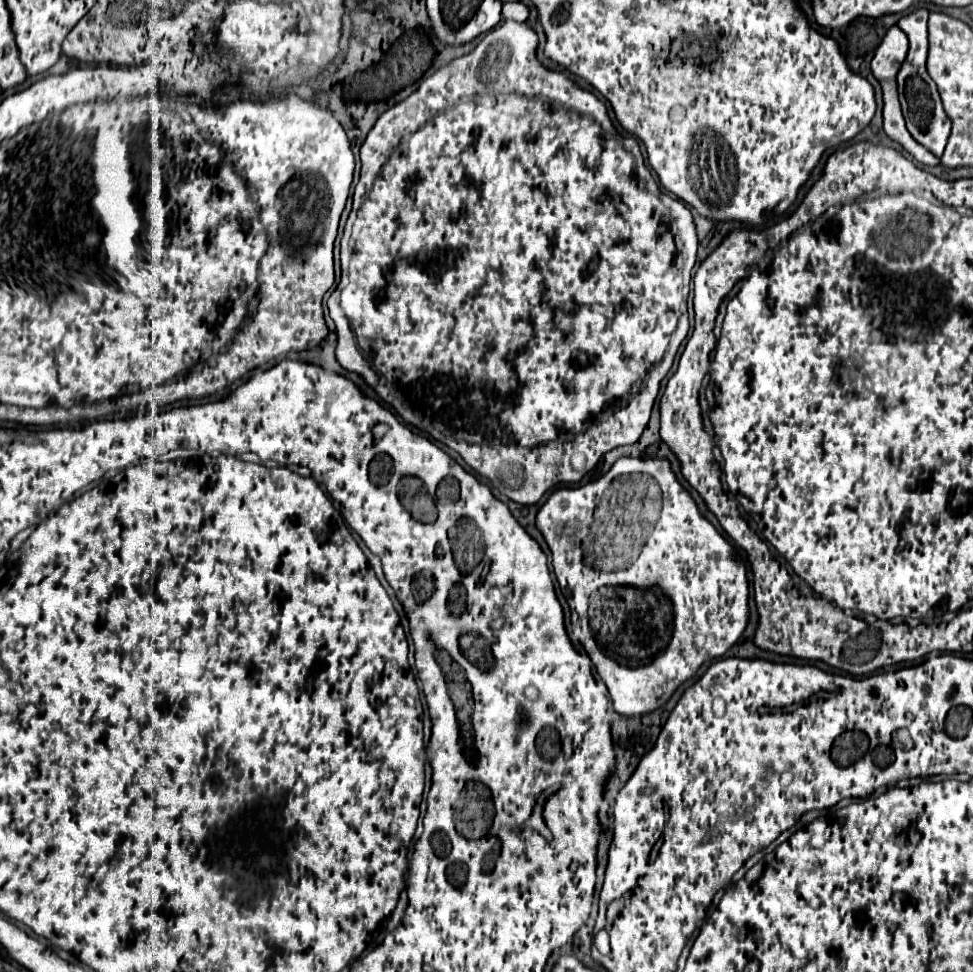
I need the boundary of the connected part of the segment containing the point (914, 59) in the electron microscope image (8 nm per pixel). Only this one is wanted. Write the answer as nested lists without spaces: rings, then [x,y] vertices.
[[[918,8],[918,10],[902,16],[900,22],[898,22],[898,26],[906,32],[906,36],[910,40],[908,56],[902,64],[902,70],[898,72],[898,94],[900,94],[902,112],[904,112],[908,132],[924,148],[928,148],[934,156],[940,158],[944,148],[946,148],[948,136],[950,136],[950,120],[948,120],[948,116],[942,108],[936,84],[926,72],[926,56],[928,56],[928,26],[926,26],[926,22],[928,22],[928,10],[926,8]]]

